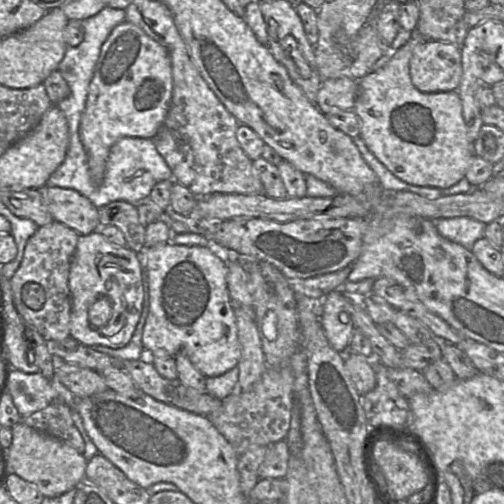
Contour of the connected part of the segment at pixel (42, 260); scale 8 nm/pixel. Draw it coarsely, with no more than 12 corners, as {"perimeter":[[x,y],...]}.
{"perimeter":[[53,221],[10,280],[24,323],[70,336],[68,278],[79,234]]}

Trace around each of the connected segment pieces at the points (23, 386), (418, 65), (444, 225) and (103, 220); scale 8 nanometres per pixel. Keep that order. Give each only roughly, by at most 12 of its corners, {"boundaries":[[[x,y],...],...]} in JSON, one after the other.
{"boundaries":[[[13,369],[7,388],[22,418],[45,409],[54,399],[69,406],[85,443],[84,458],[99,453],[77,411],[76,397],[55,373]],[[431,40],[409,61],[422,93],[457,91],[461,49]],[[468,217],[435,221],[446,239],[471,250],[486,224]],[[115,201],[98,208],[101,227],[115,226],[140,252],[146,226],[137,206]]]}

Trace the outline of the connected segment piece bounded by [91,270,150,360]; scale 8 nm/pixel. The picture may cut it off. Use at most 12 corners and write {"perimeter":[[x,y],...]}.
{"perimeter":[[145,270],[143,309],[128,345],[111,349],[98,345],[93,350],[120,360],[140,360],[146,356],[142,336],[149,313],[149,286]]}

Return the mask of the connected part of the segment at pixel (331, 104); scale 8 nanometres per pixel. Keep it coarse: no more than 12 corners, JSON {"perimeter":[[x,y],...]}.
{"perimeter":[[323,80],[314,104],[324,115],[353,110],[358,81]]}

